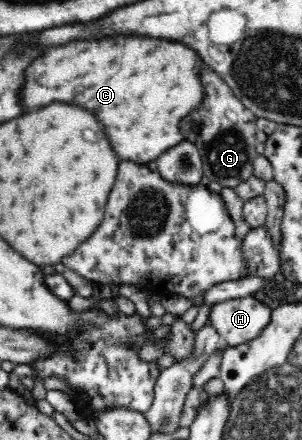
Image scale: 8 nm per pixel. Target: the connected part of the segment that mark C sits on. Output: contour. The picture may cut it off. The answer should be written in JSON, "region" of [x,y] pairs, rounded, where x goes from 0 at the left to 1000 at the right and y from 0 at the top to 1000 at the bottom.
{"region":[[[391,80],[328,93],[245,93],[152,114],[146,127],[126,127],[106,150],[93,150],[73,191],[79,218],[66,214],[73,245],[79,255],[106,255],[172,232],[272,241],[338,277],[344,305],[404,364],[487,375],[603,318],[589,295],[596,273],[649,250],[649,241],[675,223],[656,141],[662,136],[649,132],[649,118],[589,95],[437,86],[430,80]]]}

